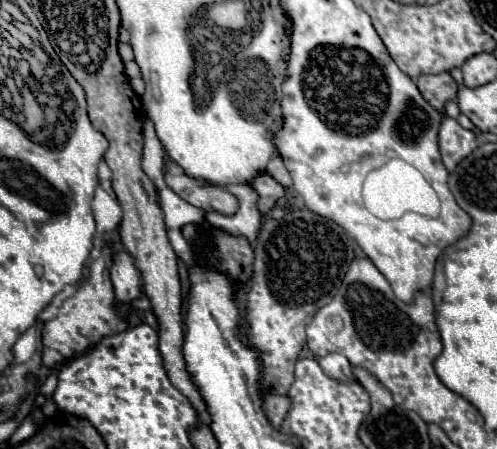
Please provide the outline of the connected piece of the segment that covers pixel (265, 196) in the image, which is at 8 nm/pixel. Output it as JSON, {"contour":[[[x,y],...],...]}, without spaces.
{"contour":[[[258,175],[254,181],[252,181],[252,187],[258,191],[258,195],[260,195],[260,203],[258,203],[258,207],[260,207],[260,211],[262,211],[262,215],[266,215],[274,205],[276,205],[276,201],[280,199],[280,197],[284,197],[284,189],[270,177],[270,175]]]}

